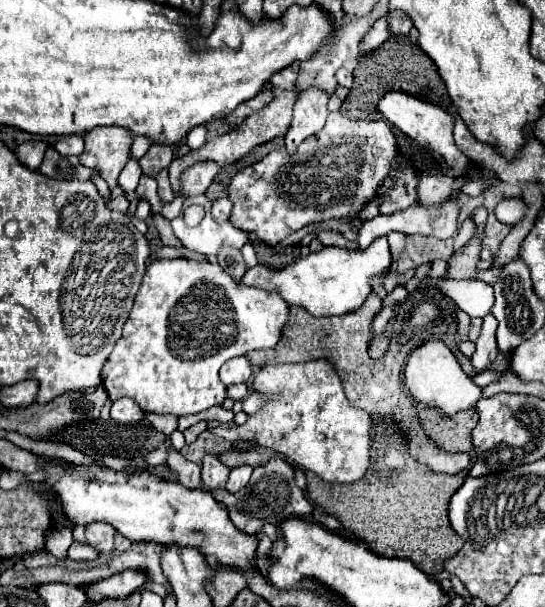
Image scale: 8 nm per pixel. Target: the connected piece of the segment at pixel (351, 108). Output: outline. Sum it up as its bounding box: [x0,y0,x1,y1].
[341,37,449,119]

